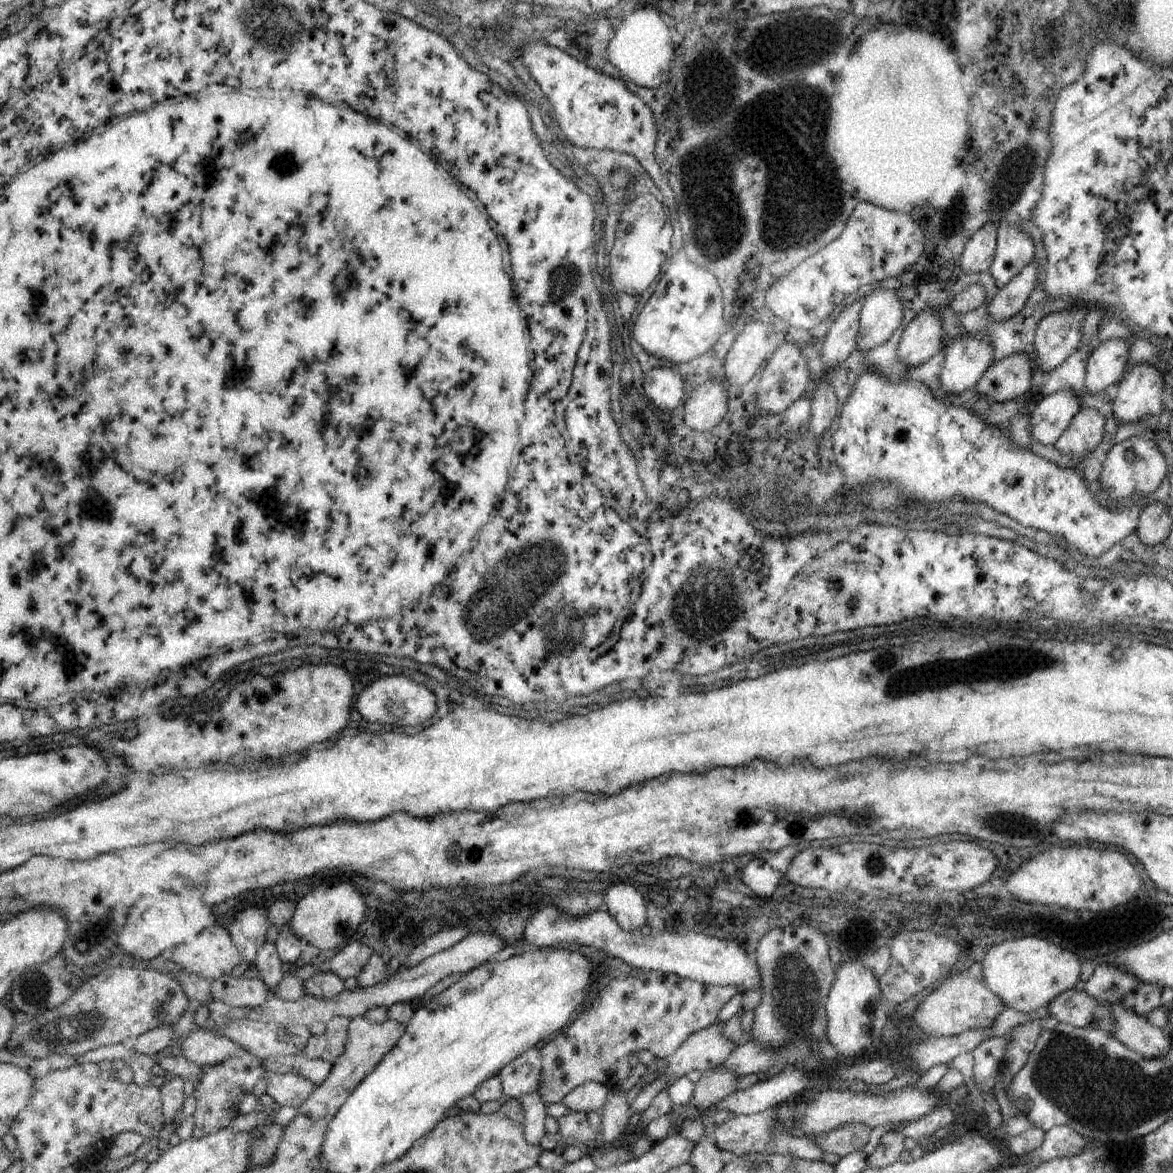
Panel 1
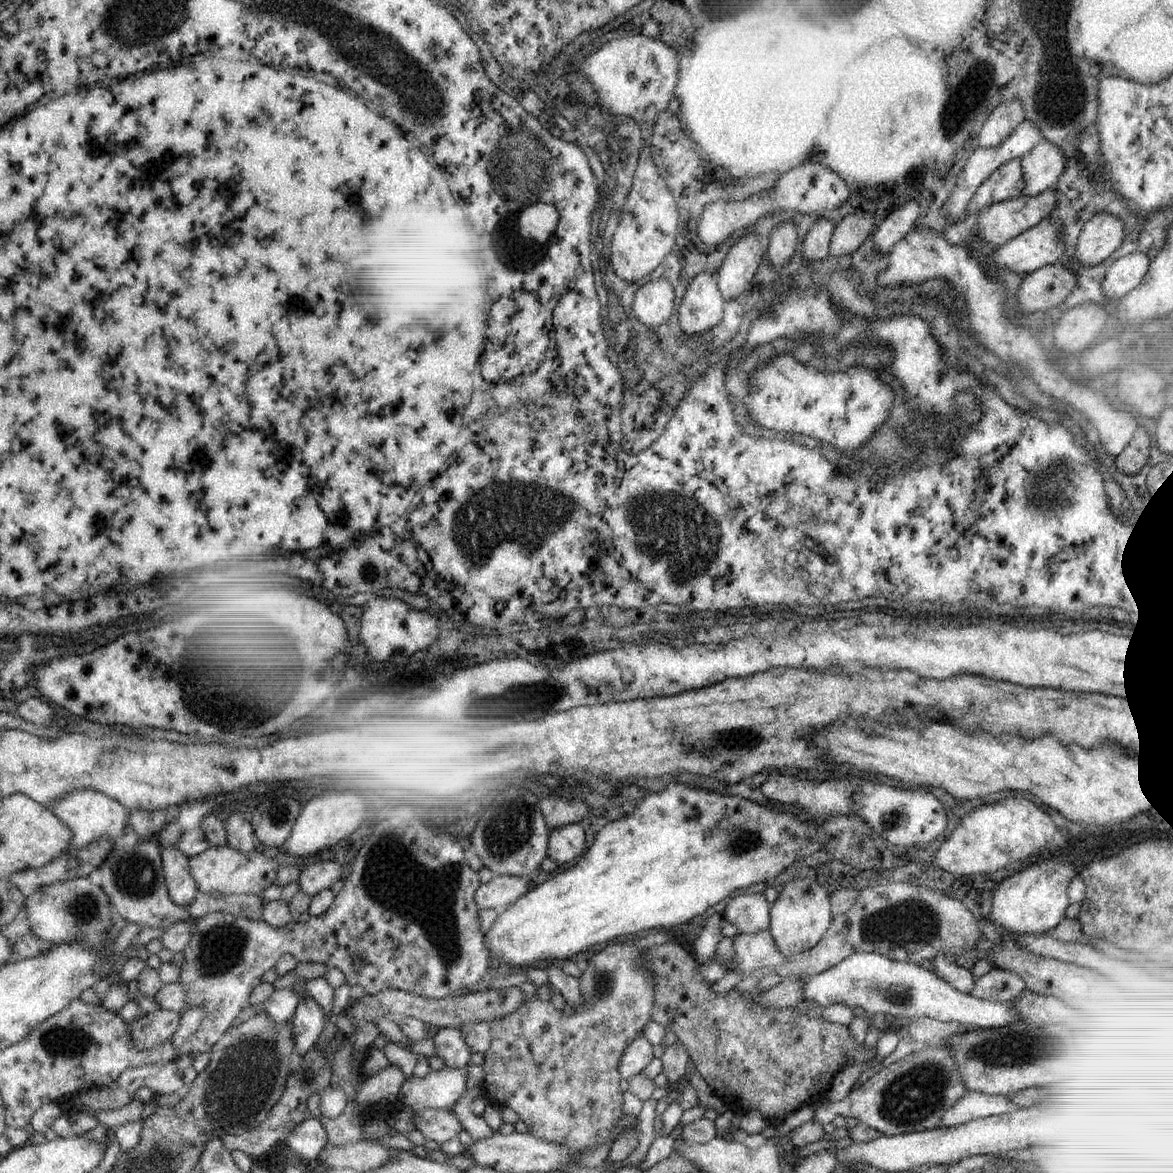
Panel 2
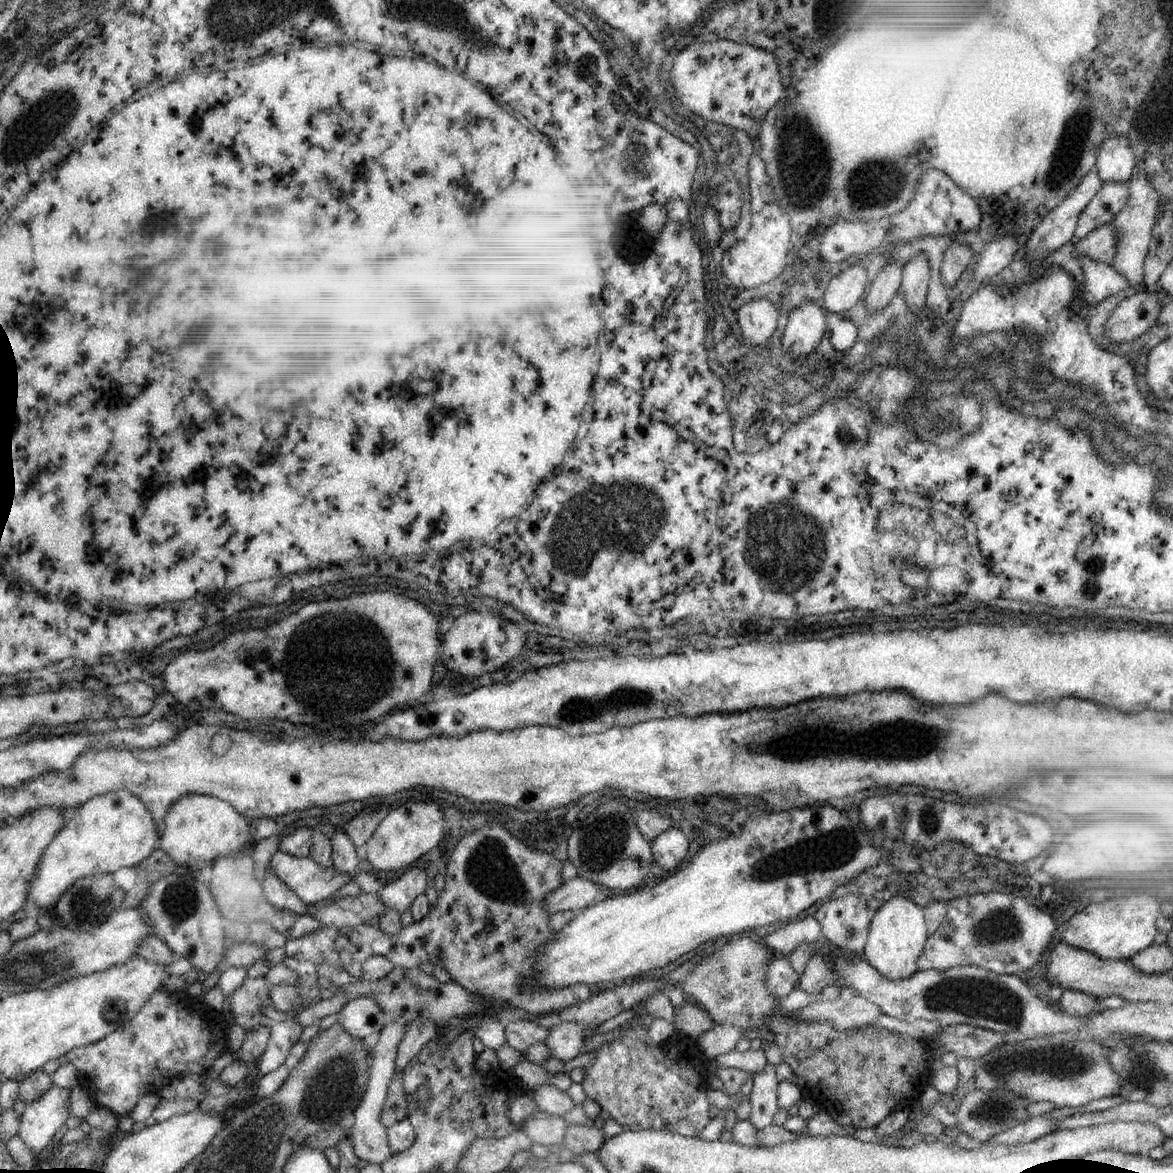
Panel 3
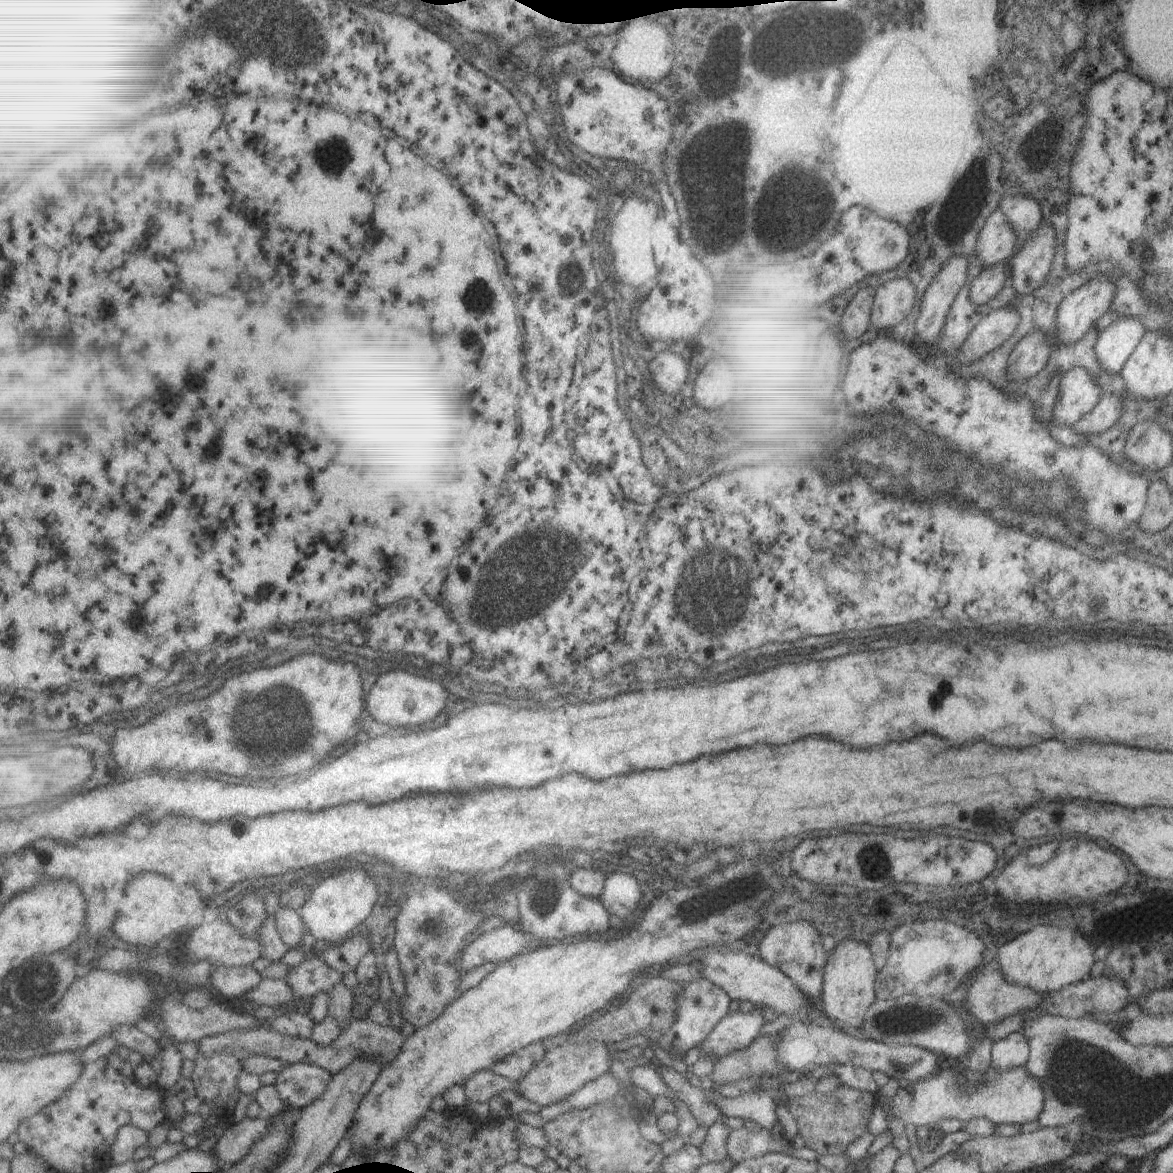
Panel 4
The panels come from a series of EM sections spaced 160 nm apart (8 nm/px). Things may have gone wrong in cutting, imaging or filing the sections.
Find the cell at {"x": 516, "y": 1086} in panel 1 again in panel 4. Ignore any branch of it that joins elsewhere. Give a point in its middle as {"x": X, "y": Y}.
{"x": 516, "y": 1065}

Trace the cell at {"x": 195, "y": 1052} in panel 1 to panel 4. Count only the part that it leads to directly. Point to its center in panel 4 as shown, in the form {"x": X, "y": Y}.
{"x": 362, "y": 1039}

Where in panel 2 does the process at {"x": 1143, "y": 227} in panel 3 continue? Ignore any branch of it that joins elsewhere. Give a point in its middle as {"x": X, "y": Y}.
{"x": 1042, "y": 167}

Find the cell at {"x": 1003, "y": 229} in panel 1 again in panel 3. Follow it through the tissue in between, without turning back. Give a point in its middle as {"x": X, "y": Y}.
{"x": 1116, "y": 162}

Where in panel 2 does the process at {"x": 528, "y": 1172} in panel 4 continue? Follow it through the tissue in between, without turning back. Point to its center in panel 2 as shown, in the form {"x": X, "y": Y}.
{"x": 441, "y": 1125}

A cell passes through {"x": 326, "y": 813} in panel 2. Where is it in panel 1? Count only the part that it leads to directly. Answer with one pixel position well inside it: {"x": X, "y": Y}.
{"x": 326, "y": 919}

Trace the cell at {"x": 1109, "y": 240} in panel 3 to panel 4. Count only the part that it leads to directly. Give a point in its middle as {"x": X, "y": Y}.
{"x": 983, "y": 288}

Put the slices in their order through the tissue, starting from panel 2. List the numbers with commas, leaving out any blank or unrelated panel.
2, 3, 4, 1

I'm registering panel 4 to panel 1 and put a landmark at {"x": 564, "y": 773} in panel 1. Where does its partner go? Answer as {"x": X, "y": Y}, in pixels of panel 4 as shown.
{"x": 564, "y": 773}

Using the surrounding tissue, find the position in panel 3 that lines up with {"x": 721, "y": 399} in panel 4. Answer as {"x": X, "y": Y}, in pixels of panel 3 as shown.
{"x": 801, "y": 365}

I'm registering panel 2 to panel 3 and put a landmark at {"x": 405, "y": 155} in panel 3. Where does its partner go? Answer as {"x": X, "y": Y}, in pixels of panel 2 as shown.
{"x": 289, "y": 159}

